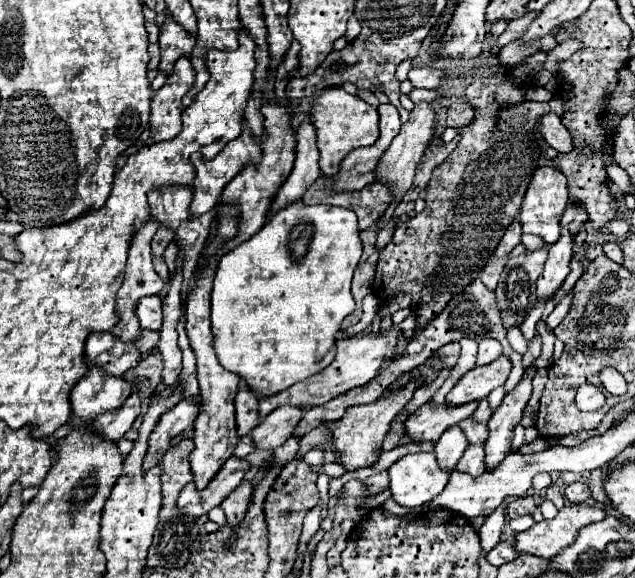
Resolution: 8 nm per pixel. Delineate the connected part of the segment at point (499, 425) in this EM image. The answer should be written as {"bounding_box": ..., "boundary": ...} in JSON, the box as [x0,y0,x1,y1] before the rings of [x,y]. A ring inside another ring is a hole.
{"bounding_box":[484,372,534,472],"boundary":[[[526,372],[526,378],[520,380],[520,384],[510,394],[504,396],[500,408],[488,420],[488,440],[484,444],[484,450],[486,450],[486,470],[490,472],[504,460],[504,456],[512,448],[514,426],[520,422],[524,406],[532,392],[532,376],[534,372]]]}

